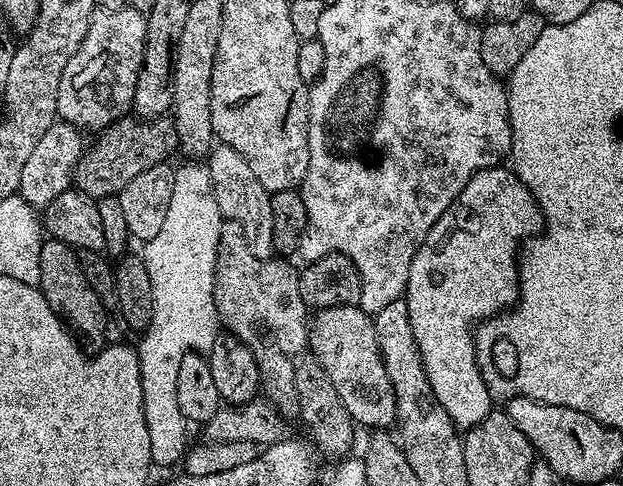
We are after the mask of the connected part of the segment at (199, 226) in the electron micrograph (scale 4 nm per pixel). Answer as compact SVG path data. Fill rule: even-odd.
M188 160L183 164L185 166L175 167L174 192L170 196L170 205L166 207L166 220L162 223L162 229L158 231L158 236L154 236L154 240L143 243L142 246L146 272L150 272L152 322L139 335L136 355L142 372L142 400L146 432L150 432L150 456L157 467L172 466L175 462L177 465L190 446L190 423L182 416L182 408L178 408L178 368L182 364L182 358L193 352L207 355L222 333L220 317L214 304L216 257L222 215L218 200L214 200L214 184L210 180L207 165L196 160Z

